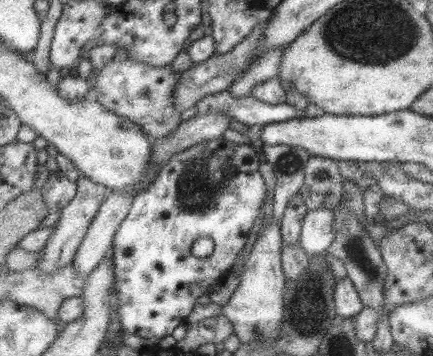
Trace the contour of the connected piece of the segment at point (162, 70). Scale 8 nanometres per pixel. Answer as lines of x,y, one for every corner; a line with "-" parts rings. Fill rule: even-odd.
130,58
105,63
94,80
95,100
117,116
131,119
150,140
165,138
181,122
181,114
172,106
173,85
180,73
172,73
171,64
167,66
147,66
133,62

